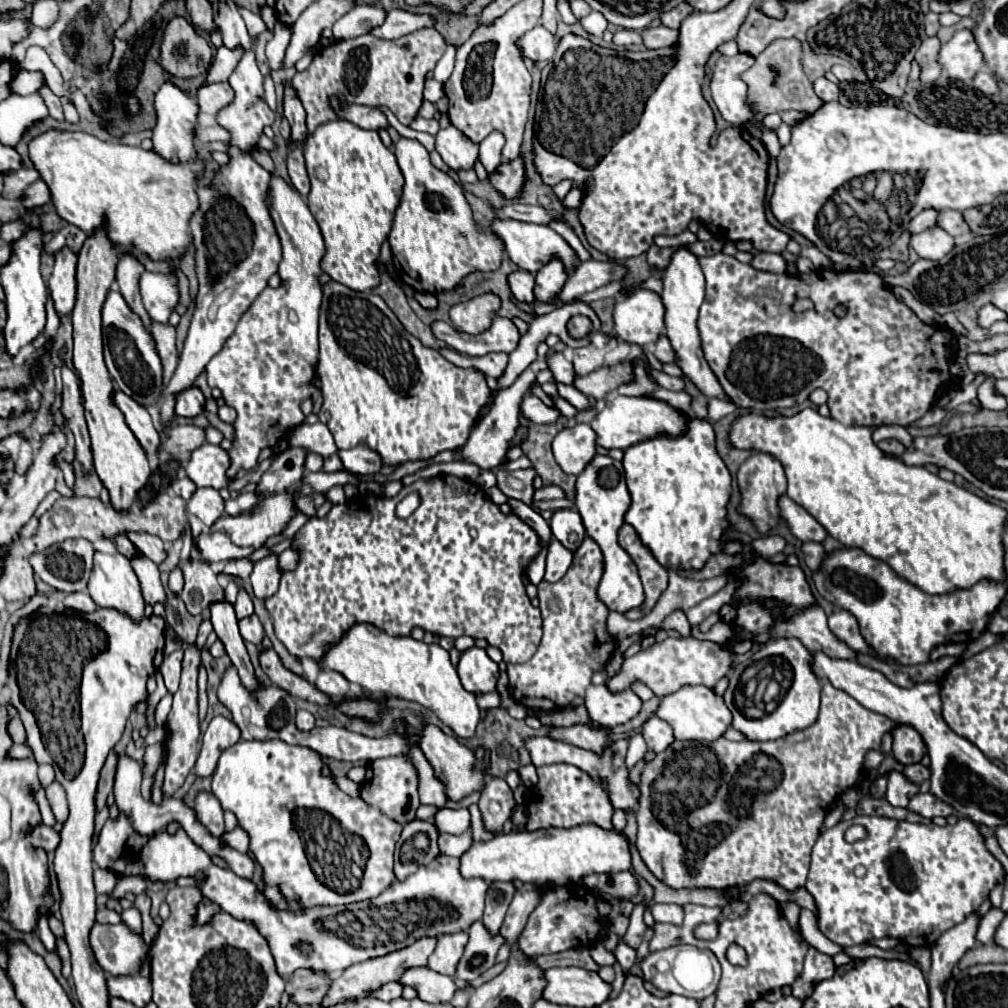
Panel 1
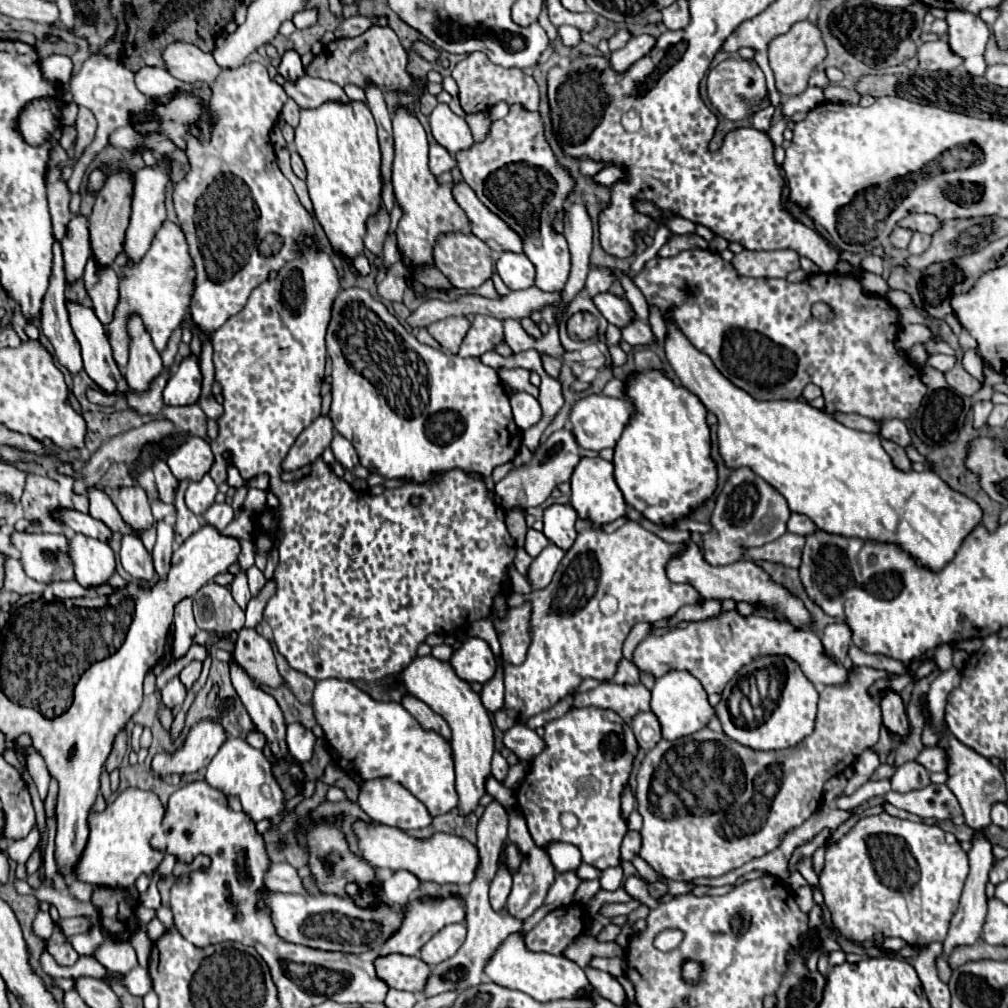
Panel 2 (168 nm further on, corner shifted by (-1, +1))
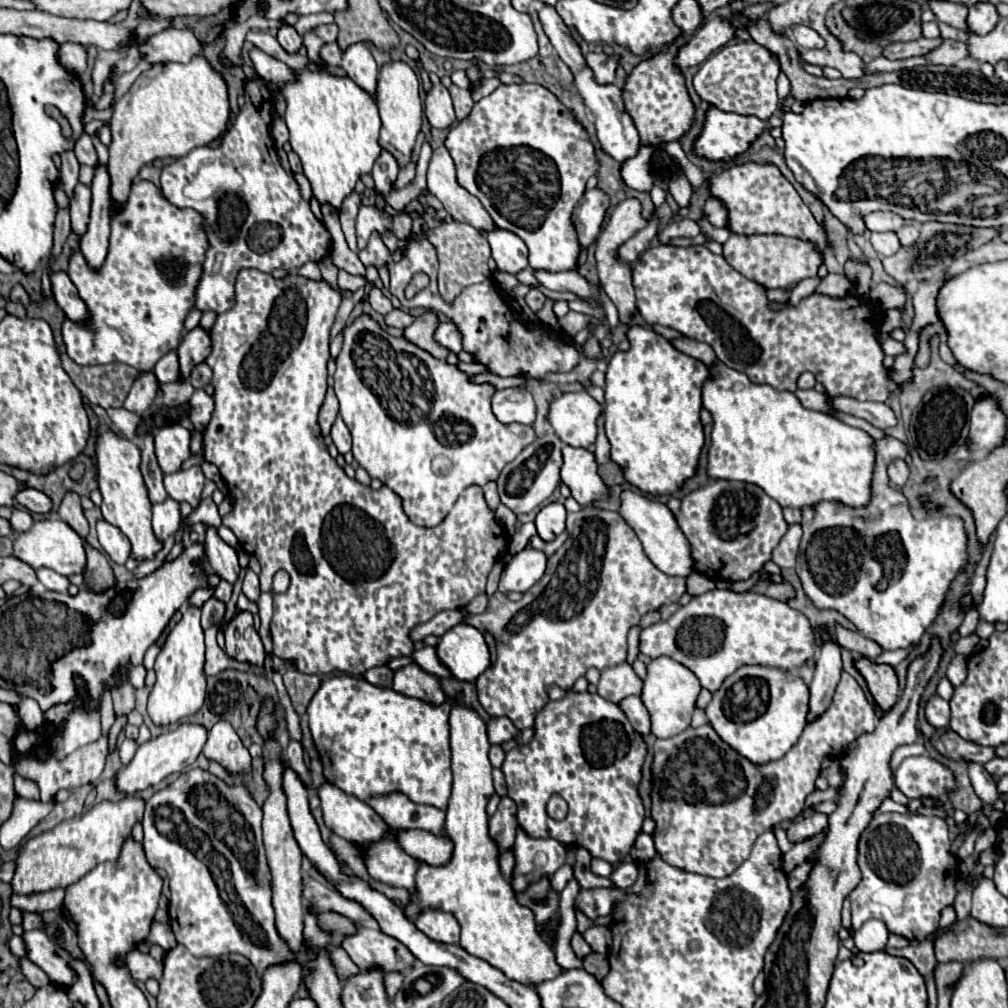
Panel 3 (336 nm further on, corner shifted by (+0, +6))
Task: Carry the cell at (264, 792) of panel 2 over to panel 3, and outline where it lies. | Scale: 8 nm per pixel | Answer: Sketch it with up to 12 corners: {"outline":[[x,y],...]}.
{"outline":[[228,721],[208,731],[202,749],[232,773],[250,769],[250,753]]}

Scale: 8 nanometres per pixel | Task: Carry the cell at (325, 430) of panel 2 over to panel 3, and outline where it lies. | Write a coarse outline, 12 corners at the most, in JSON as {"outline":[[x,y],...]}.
{"outline":[[328,387],[318,423],[322,435],[330,433],[336,415],[338,399]]}

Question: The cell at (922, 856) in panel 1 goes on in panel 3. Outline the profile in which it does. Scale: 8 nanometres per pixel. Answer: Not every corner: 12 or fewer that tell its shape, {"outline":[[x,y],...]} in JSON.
{"outline":[[876,813],[858,845],[852,929],[924,941],[954,903],[940,817]]}

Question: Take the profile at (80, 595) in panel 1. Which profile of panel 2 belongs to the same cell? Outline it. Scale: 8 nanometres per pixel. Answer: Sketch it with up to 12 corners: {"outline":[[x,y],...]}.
{"outline":[[53,582],[57,598],[89,596],[89,590],[71,582]]}

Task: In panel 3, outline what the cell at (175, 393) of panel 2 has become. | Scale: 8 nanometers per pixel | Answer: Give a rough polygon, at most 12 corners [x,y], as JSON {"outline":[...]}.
{"outline":[[188,331],[178,347],[180,379],[210,355],[210,331]]}

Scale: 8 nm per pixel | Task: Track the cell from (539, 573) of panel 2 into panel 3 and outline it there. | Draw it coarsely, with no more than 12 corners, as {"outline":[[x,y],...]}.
{"outline":[[524,549],[504,567],[498,591],[528,591],[546,555]]}

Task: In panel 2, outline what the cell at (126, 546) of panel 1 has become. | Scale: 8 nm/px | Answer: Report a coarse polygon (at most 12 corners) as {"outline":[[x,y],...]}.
{"outline":[[77,510],[59,512],[73,532],[113,540],[113,532],[103,522]]}

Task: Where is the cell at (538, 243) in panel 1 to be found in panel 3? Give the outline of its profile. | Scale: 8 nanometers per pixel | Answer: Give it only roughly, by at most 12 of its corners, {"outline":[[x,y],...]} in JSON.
{"outline":[[444,145],[428,163],[428,191],[456,221],[494,229],[480,201],[458,185]]}

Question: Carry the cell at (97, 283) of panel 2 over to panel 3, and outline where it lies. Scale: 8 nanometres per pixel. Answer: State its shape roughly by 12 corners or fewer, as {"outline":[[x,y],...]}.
{"outline":[[94,165],[92,211],[80,249],[90,267],[106,257],[112,217],[110,173]]}

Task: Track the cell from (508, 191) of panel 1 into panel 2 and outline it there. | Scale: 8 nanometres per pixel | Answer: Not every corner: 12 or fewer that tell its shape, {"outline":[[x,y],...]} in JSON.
{"outline":[[511,106],[455,154],[477,198],[523,238],[535,286],[571,260],[553,230],[573,180],[539,112]]}

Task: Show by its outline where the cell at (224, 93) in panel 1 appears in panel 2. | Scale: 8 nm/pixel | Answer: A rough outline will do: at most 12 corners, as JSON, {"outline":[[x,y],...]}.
{"outline":[[175,42],[163,52],[169,74],[211,88],[221,72],[213,56]]}

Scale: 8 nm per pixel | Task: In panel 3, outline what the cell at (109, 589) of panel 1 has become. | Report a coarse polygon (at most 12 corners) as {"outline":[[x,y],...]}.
{"outline":[[60,519],[14,537],[14,557],[68,577],[86,567],[82,539]]}

